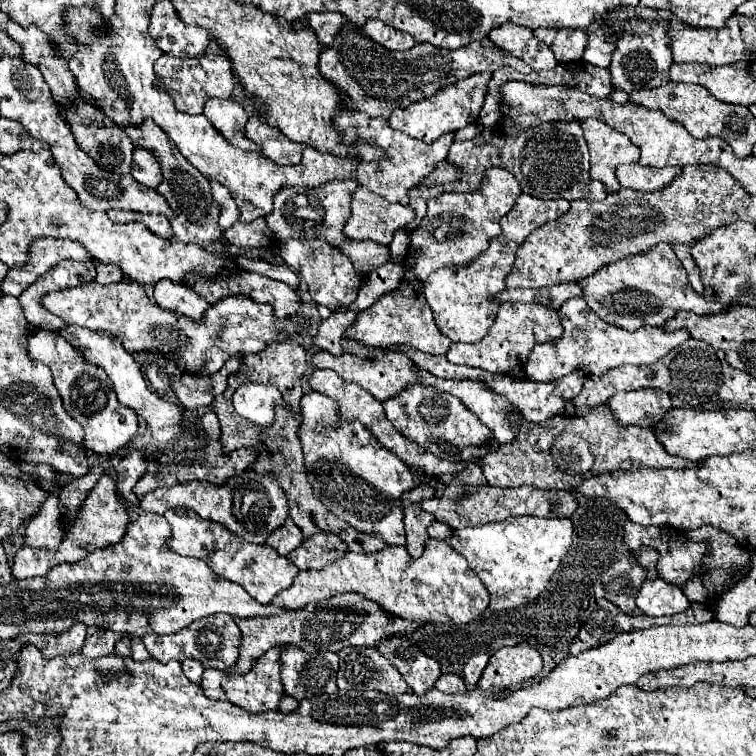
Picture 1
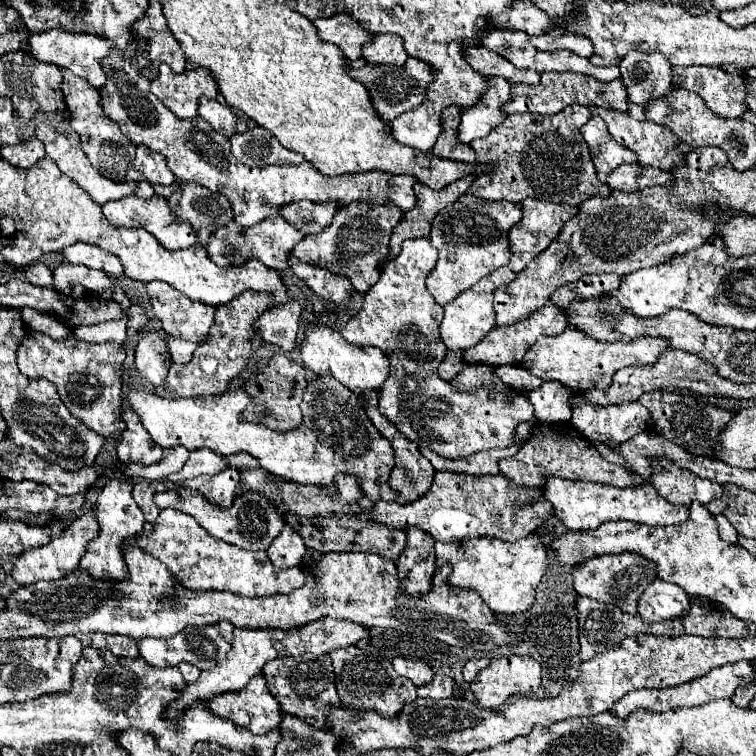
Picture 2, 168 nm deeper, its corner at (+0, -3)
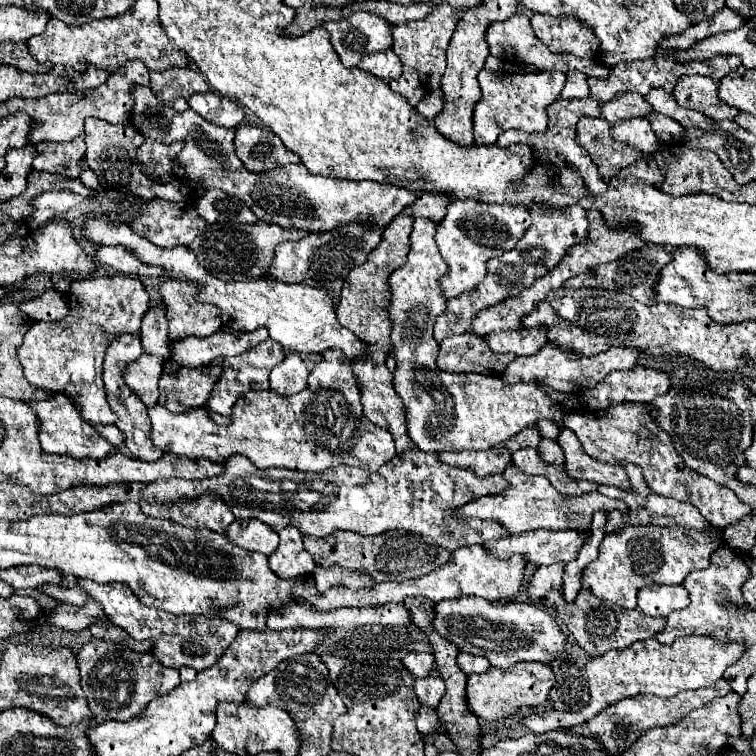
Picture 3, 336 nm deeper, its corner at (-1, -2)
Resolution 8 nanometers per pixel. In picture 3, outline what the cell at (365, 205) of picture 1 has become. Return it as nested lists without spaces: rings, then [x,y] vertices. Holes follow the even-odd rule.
[[[347,224],[345,228],[323,232],[323,234],[307,234],[303,240],[297,242],[283,242],[275,248],[273,264],[269,266],[267,278],[273,282],[285,282],[285,284],[297,284],[305,280],[315,282],[333,282],[339,278],[347,278],[349,270],[363,264],[367,254],[377,248],[381,242],[383,228],[367,230],[361,228],[361,224]]]

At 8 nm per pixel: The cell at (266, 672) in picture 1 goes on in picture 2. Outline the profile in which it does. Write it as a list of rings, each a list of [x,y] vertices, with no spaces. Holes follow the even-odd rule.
[[[256,675],[240,693],[218,693],[208,701],[208,707],[236,725],[248,727],[254,735],[262,735],[280,725],[280,705],[268,693],[264,675]]]

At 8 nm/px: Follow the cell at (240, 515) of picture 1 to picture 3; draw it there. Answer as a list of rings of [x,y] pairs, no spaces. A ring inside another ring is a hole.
[[[235,520],[227,528],[225,536],[235,546],[241,546],[245,550],[255,550],[265,556],[273,554],[279,544],[277,532],[273,532],[269,526],[265,526],[259,520]]]

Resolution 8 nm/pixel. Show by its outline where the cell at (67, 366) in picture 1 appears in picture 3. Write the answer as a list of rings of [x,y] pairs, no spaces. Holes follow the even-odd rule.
[[[117,274],[73,280],[65,299],[69,314],[59,322],[35,322],[17,348],[23,374],[37,388],[61,390],[71,396],[87,422],[115,424],[117,416],[107,404],[103,386],[105,348],[123,332],[139,332],[141,318],[149,310],[149,292],[139,278]]]

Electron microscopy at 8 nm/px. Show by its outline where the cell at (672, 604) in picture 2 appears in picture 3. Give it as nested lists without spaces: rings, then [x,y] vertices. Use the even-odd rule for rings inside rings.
[[[651,584],[637,592],[637,606],[647,616],[667,616],[673,610],[681,610],[689,604],[689,594],[679,586]]]

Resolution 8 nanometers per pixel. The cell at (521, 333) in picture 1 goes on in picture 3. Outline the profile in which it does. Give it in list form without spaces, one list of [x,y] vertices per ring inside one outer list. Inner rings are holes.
[[[545,328],[503,330],[497,334],[485,336],[485,342],[493,352],[499,352],[499,354],[513,352],[515,356],[533,356],[545,346],[547,334],[545,334]]]

